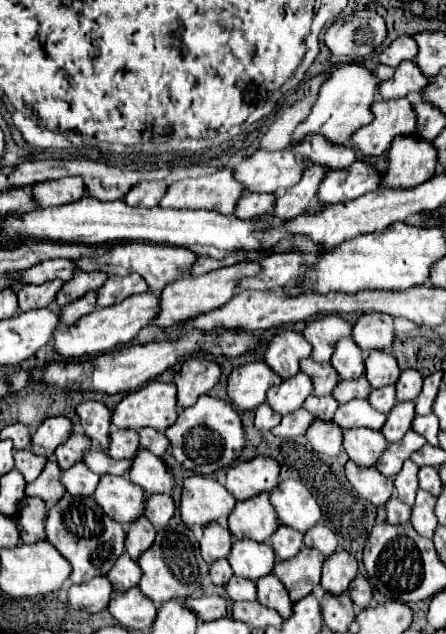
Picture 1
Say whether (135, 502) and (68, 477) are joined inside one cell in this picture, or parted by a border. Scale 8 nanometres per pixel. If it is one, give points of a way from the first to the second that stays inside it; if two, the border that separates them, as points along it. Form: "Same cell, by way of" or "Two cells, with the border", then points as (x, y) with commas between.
Two cells, with the border (94, 497), (95, 490), (97, 489), (97, 486), (100, 482), (100, 477)

